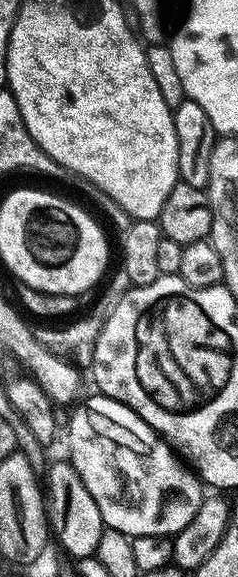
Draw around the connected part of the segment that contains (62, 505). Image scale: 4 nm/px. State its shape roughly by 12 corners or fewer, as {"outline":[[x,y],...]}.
{"outline":[[68,461],[49,464],[44,498],[53,538],[89,559],[104,524]]}

